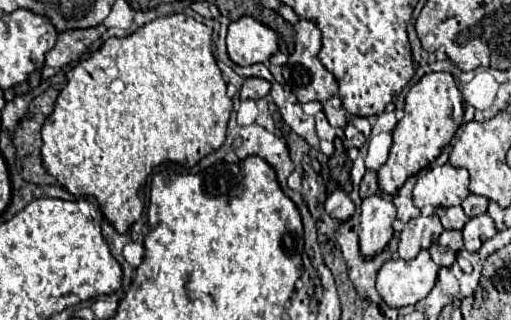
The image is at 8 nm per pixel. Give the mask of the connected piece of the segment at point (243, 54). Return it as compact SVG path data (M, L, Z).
M244 16L228 26L228 56L238 66L266 64L278 52L278 36L258 20Z

